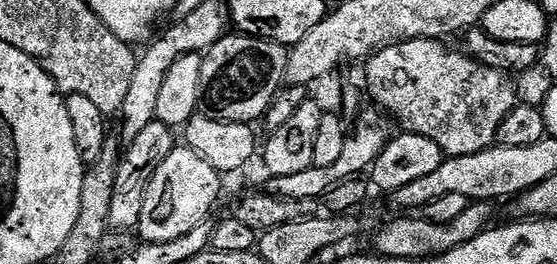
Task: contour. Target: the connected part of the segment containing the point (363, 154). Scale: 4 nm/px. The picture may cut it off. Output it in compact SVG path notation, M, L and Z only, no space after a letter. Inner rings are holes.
M368 109L360 112L356 120L357 132L352 132L351 137L346 138L343 145L343 153L339 153L339 158L335 160L335 165L327 165L327 169L319 169L312 166L303 169L303 173L291 173L290 175L279 175L270 178L267 187L268 194L277 196L278 199L321 199L327 193L327 189L338 185L339 182L354 176L355 174L366 173L372 168L373 162L383 153L383 149L388 145L390 139L395 134L394 124L390 116L380 109Z

